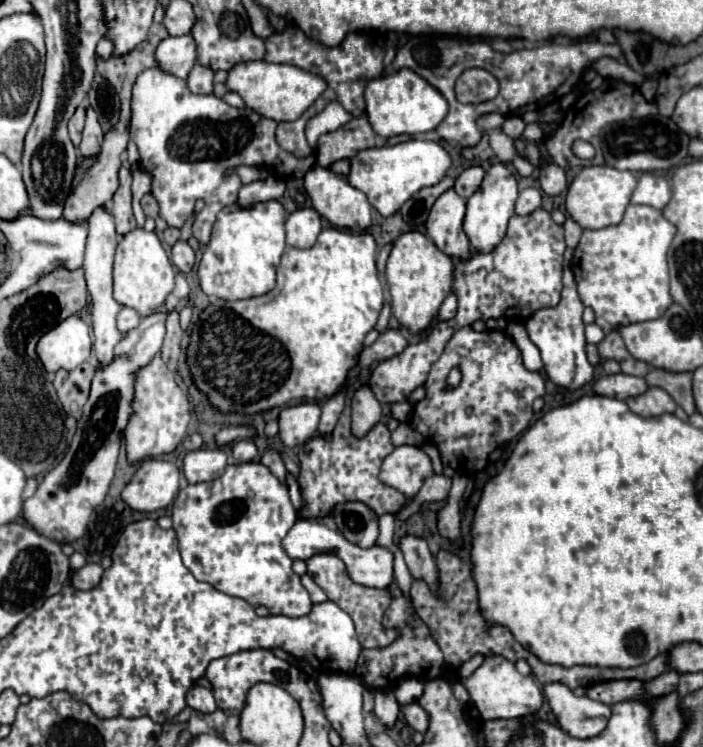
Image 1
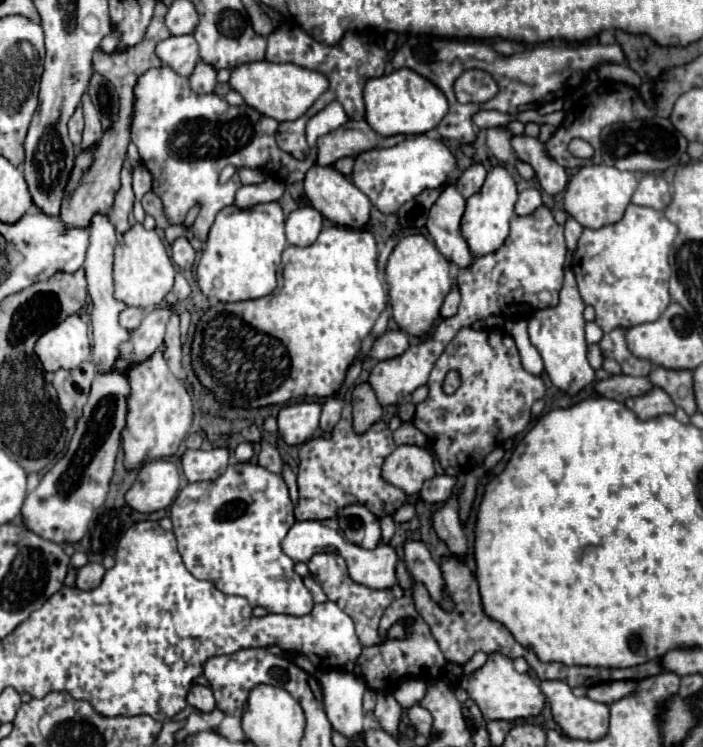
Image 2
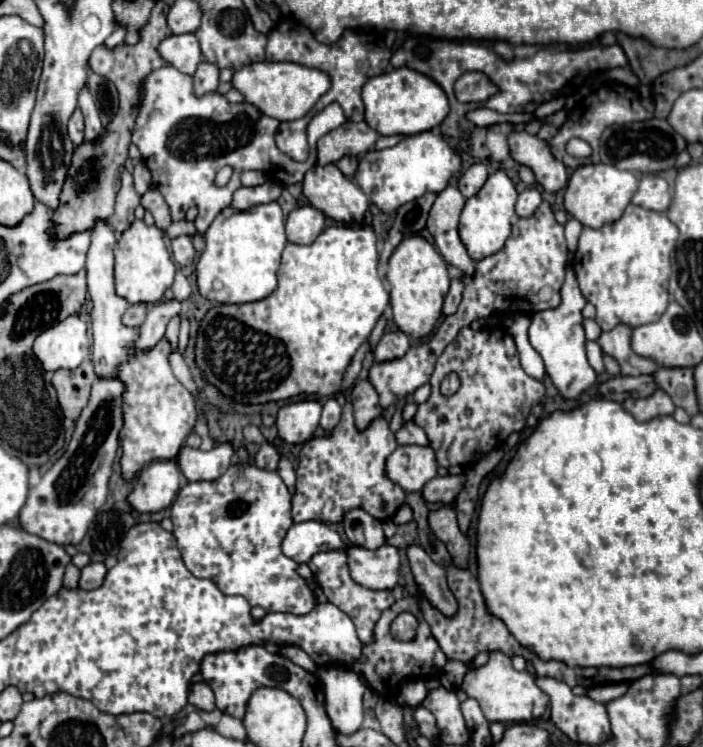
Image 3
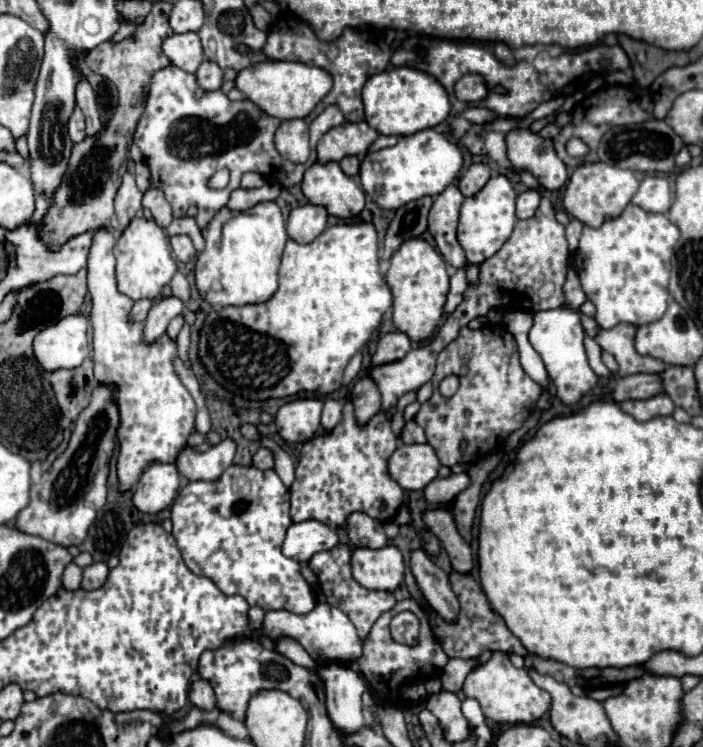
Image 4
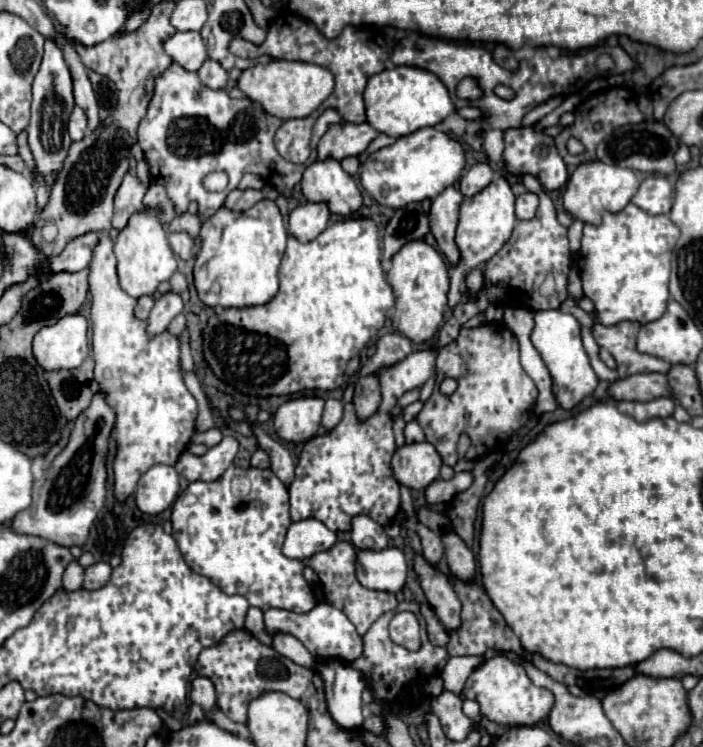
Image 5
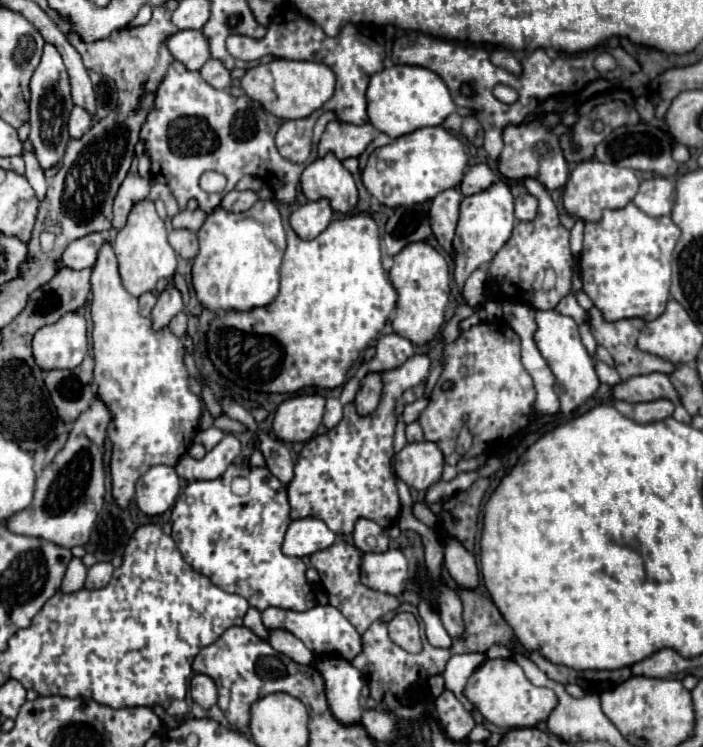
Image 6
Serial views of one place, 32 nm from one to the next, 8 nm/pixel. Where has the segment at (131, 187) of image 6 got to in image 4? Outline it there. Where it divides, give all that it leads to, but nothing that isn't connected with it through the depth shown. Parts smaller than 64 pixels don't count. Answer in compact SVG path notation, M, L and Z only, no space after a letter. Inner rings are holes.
M130 172L124 174L122 178L122 186L116 194L116 212L112 216L112 228L122 232L130 220L136 216L136 212L142 208L142 196L144 192L136 186L136 180Z

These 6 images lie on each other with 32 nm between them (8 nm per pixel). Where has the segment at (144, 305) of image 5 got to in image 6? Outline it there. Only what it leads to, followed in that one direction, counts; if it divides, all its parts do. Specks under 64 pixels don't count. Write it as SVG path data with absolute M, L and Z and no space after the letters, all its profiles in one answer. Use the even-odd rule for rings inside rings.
M146 292L144 296L140 296L140 312L142 312L142 316L150 316L154 304L156 304L156 294L154 292Z

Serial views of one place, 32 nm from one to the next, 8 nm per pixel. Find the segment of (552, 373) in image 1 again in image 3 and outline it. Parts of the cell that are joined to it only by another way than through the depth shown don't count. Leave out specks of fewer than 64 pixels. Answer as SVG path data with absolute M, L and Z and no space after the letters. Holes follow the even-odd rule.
M572 268L566 272L566 282L562 286L562 304L554 310L542 310L532 316L530 324L530 344L542 356L548 376L552 378L554 386L558 388L560 396L566 400L578 400L582 392L596 384L596 372L590 368L586 360L586 336L582 326L582 308L586 300L578 288L578 280Z

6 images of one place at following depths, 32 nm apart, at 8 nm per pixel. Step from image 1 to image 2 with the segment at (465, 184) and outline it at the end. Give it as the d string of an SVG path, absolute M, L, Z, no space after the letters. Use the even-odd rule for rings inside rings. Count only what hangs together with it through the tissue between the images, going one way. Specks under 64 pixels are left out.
M472 164L460 178L458 178L458 182L456 182L456 188L458 188L458 192L464 196L464 198L470 198L472 194L476 194L480 188L482 188L482 184L484 184L484 180L486 180L486 168L482 166L482 164Z

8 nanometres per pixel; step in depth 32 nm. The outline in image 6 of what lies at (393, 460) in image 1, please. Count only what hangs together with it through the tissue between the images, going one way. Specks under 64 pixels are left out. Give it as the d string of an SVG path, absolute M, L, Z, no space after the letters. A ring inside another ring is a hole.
M422 440L422 442L406 444L396 454L394 468L396 474L410 488L428 490L432 484L436 484L442 478L444 456L436 444Z

